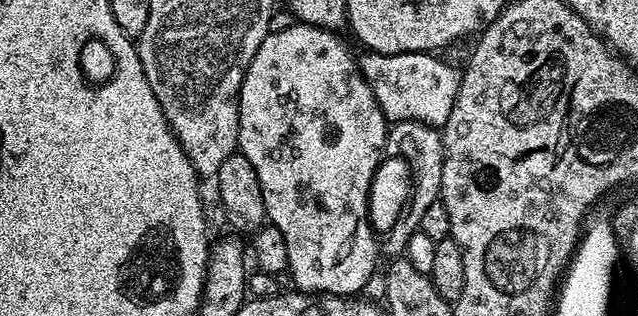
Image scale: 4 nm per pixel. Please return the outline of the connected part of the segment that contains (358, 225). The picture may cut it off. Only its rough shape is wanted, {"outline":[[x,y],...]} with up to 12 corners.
{"outline":[[272,30],[238,154],[304,293],[358,296],[389,120],[342,34]]}

